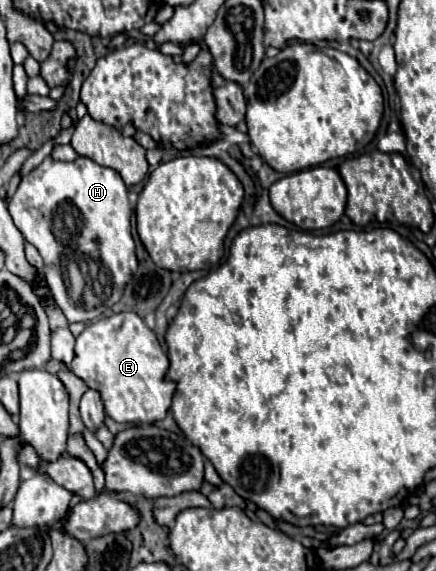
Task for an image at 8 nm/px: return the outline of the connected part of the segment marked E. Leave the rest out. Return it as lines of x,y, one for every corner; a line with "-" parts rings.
133,311
117,313
87,325
77,337
71,369
91,389
103,395
107,415
119,423
155,423
165,419
171,407
175,383
167,381
167,353
155,333

